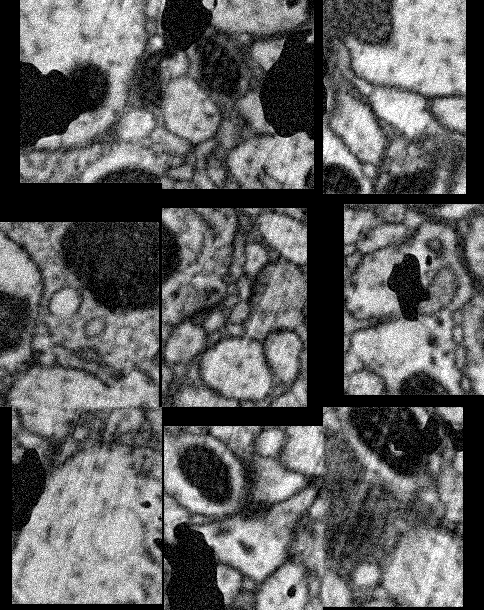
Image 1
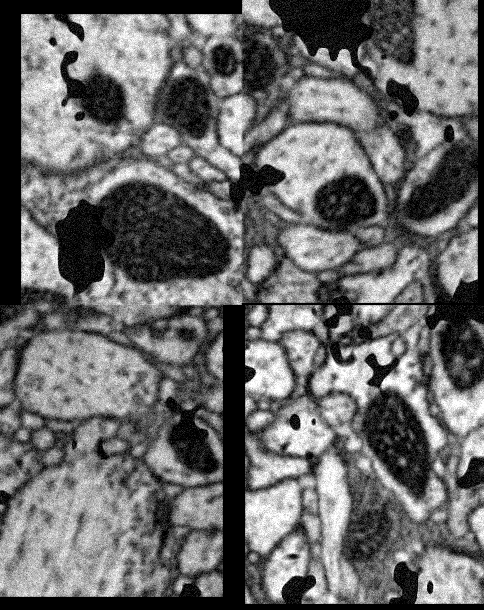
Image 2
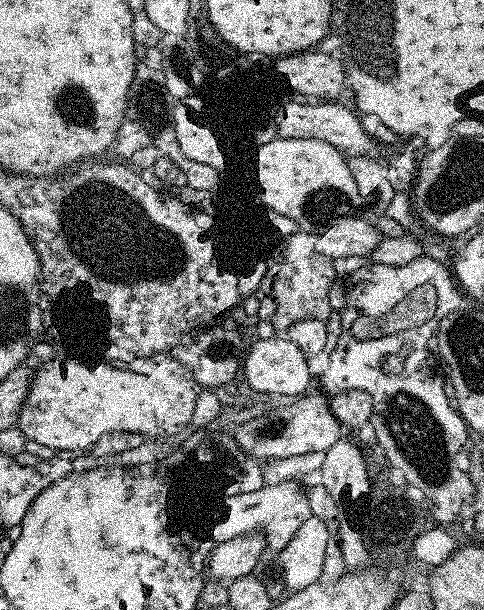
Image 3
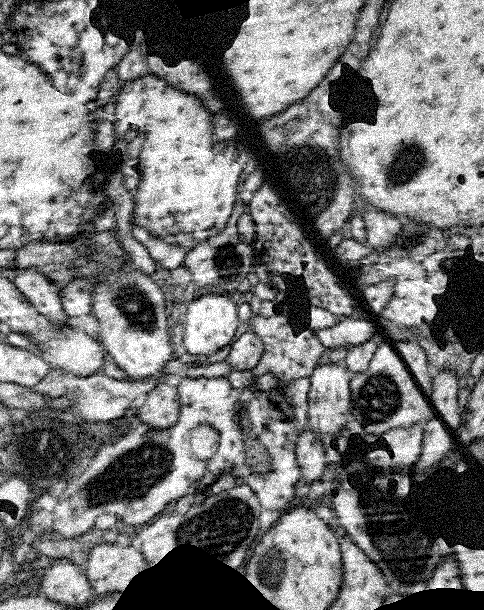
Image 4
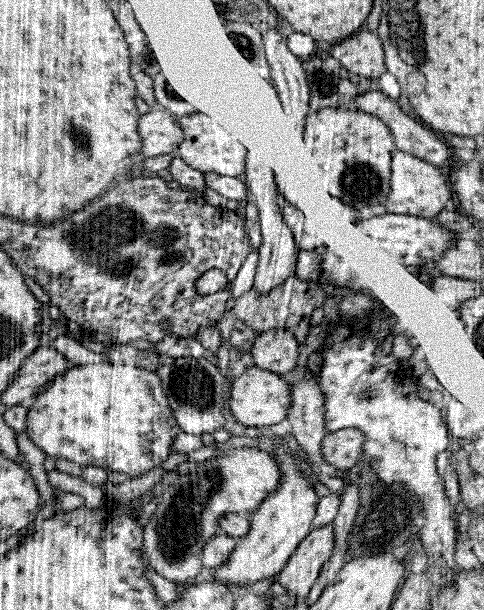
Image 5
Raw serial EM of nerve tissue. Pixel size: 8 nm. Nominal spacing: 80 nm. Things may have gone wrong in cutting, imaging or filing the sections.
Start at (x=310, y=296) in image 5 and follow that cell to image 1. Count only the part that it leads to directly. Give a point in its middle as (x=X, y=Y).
(x=280, y=291)

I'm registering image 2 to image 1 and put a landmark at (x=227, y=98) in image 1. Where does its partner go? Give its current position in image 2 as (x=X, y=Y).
(x=256, y=94)

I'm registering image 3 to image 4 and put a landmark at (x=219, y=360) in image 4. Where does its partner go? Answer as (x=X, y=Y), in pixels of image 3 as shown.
(x=318, y=354)

